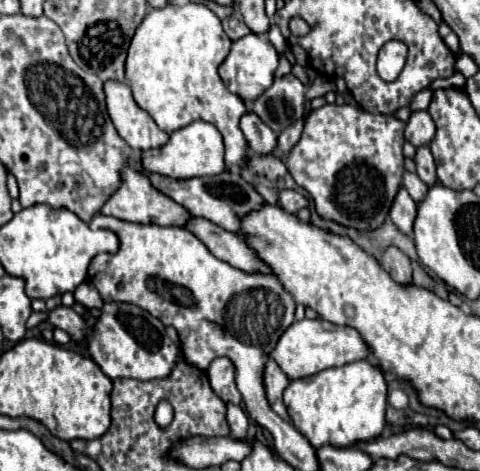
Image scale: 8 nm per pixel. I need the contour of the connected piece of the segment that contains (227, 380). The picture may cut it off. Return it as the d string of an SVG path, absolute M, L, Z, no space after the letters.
M216 358L210 368L206 370L208 374L208 380L210 380L210 386L212 390L228 404L240 404L242 402L242 396L240 392L236 390L236 382L234 382L234 366L228 358Z

